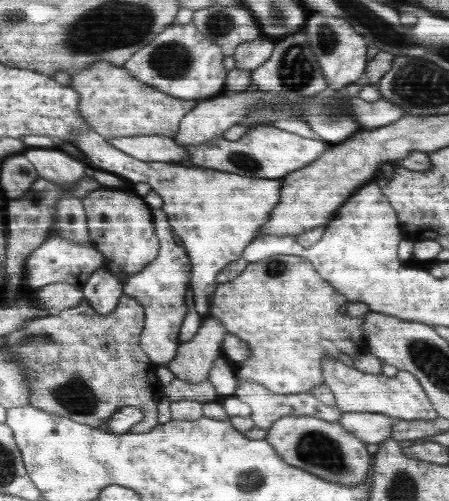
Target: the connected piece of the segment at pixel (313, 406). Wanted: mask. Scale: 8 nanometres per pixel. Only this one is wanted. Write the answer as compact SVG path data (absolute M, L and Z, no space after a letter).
M238 381L233 394L251 408L252 421L256 427L268 430L274 421L288 415L314 416L336 422L342 416L337 406L324 405L311 392L301 394L278 394L254 381Z

